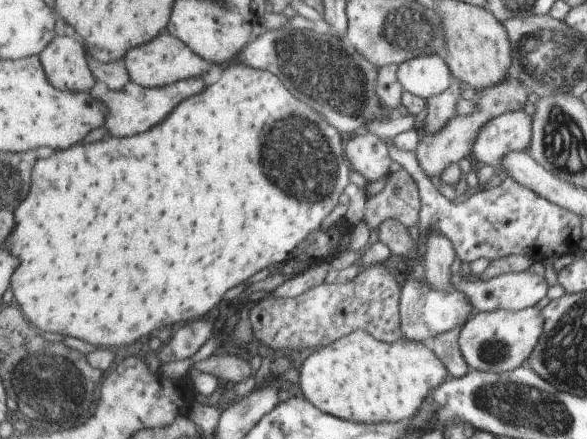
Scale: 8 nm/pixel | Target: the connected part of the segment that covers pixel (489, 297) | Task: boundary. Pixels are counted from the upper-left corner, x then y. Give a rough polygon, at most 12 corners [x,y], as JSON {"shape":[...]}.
{"shape":[[529,270],[468,281],[458,271],[454,289],[474,312],[515,312],[547,295],[543,275]]}

